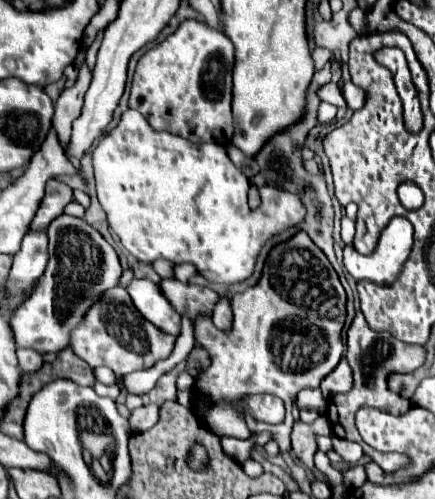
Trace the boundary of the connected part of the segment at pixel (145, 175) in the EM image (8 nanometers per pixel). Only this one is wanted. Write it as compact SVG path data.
M126 110L118 126L96 144L92 150L92 164L98 202L122 246L146 264L158 258L174 264L190 262L208 282L238 284L248 280L266 240L292 226L298 226L306 216L306 206L302 204L300 196L280 190L278 186L262 186L262 204L256 210L250 210L246 200L250 180L232 164L222 146L204 146L202 154L202 144L188 142L174 134L154 132L138 110Z

